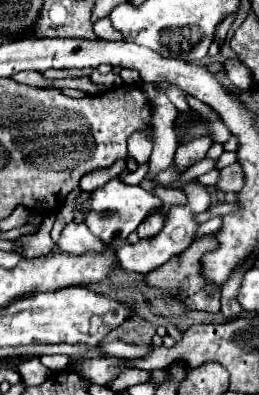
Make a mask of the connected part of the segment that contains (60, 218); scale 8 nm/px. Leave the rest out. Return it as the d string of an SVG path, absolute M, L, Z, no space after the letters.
M77 189L73 190L69 195L67 195L66 201L65 203L63 203L63 207L56 215L54 225L50 233L55 246L57 245L58 239L63 228L66 226L66 224L73 221L73 208L75 205L75 199L77 199L80 192L81 190Z

